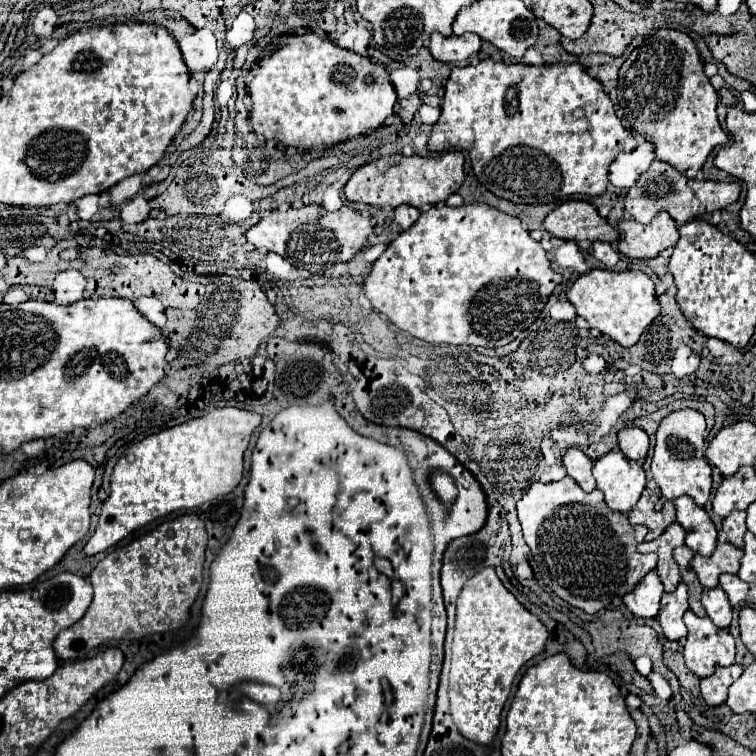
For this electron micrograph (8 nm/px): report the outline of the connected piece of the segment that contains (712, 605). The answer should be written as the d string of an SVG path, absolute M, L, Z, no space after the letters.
M717 586L711 590L703 590L703 606L707 610L707 616L713 620L719 628L729 628L731 624L731 604L727 600L727 594Z

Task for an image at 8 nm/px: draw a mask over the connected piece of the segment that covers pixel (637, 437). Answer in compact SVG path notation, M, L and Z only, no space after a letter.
M635 426L623 428L619 432L619 448L623 450L627 458L641 462L649 450L649 436L645 434L645 430L635 428Z

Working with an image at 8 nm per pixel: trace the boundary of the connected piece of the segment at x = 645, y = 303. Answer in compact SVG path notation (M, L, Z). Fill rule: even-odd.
M591 270L575 280L571 290L567 292L567 298L591 328L597 328L601 334L607 334L611 340L625 348L637 344L643 330L661 314L653 280L641 270Z

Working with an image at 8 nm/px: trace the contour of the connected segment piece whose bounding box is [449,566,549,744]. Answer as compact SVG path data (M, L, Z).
M485 568L477 572L461 590L457 598L457 624L453 638L453 658L451 658L451 674L449 674L449 698L451 698L451 714L459 732L477 744L489 744L499 728L501 710L509 698L511 684L519 672L519 668L539 654L545 646L549 632L541 624L541 620L525 610L519 600L503 586L497 578L495 568Z

